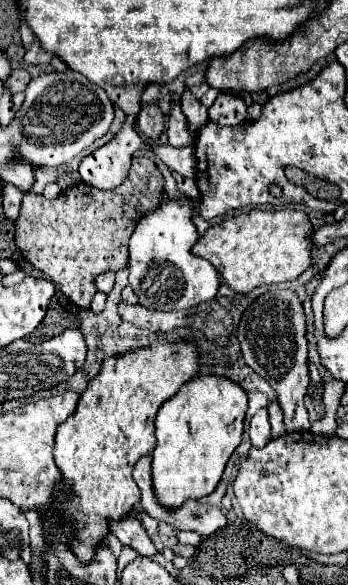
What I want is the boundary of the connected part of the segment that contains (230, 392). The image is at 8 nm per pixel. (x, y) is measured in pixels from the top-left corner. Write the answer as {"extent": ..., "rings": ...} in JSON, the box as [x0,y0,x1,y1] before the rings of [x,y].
{"extent":[152,376,248,510],"rings":[[[204,376],[194,378],[182,390],[166,400],[156,416],[156,448],[152,452],[152,488],[156,494],[156,500],[168,510],[178,510],[186,500],[198,500],[214,492],[218,486],[222,472],[226,468],[228,458],[236,450],[236,446],[242,442],[242,426],[244,426],[244,414],[248,408],[248,396],[246,392],[234,384],[228,378],[220,376]]]}

